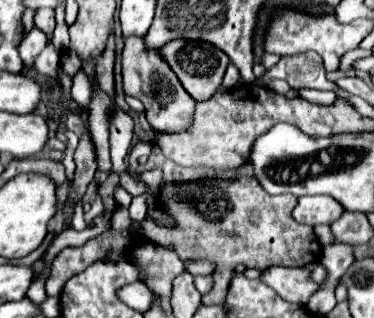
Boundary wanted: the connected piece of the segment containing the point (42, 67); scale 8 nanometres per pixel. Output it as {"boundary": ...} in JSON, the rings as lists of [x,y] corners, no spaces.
{"boundary":[[[47,34],[47,46],[43,48],[43,52],[41,52],[39,56],[35,56],[33,68],[35,68],[39,74],[51,76],[51,78],[55,80],[57,68],[59,68],[59,52],[55,50],[51,38],[53,38],[53,34]]]}

